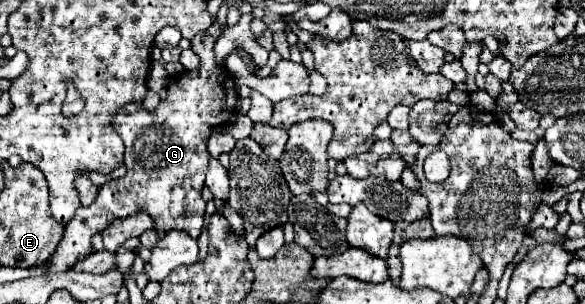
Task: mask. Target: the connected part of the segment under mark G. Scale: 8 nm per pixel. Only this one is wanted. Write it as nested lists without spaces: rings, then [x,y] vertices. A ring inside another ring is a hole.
[[[205,31],[197,33],[191,39],[191,49],[201,59],[199,69],[185,71],[185,73],[173,77],[173,81],[167,89],[167,97],[153,111],[141,109],[141,103],[131,103],[131,105],[123,107],[121,111],[117,111],[111,125],[125,141],[127,175],[103,185],[91,207],[79,207],[75,217],[65,225],[63,239],[61,239],[55,255],[51,255],[51,259],[47,263],[47,271],[71,269],[77,261],[81,261],[93,253],[91,251],[93,235],[103,233],[115,219],[125,219],[125,217],[133,215],[135,211],[147,211],[155,219],[157,229],[163,229],[163,231],[183,229],[191,237],[195,237],[195,239],[199,237],[199,233],[203,229],[205,207],[207,207],[207,203],[201,199],[201,191],[203,191],[203,183],[205,183],[205,175],[207,175],[207,167],[209,167],[209,159],[211,159],[211,155],[207,151],[207,141],[209,141],[213,129],[217,129],[219,125],[225,125],[231,119],[231,115],[235,113],[233,103],[237,99],[237,93],[219,93],[219,89],[223,89],[225,83],[229,81],[229,73],[225,67],[225,59],[219,61],[215,57],[215,51],[213,51],[215,41],[217,41],[217,37],[207,35]]]

